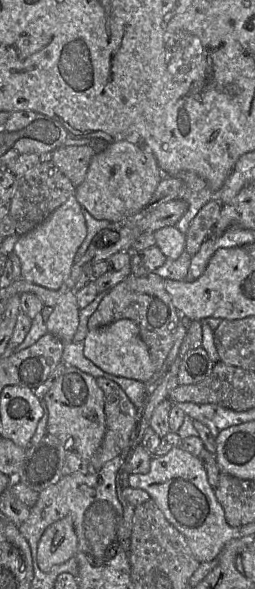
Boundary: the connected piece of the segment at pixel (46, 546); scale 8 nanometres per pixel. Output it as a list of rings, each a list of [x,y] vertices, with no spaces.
[[[64,517],[50,525],[43,533],[38,545],[38,565],[47,573],[54,566],[65,563],[75,557],[78,539],[73,519]]]

